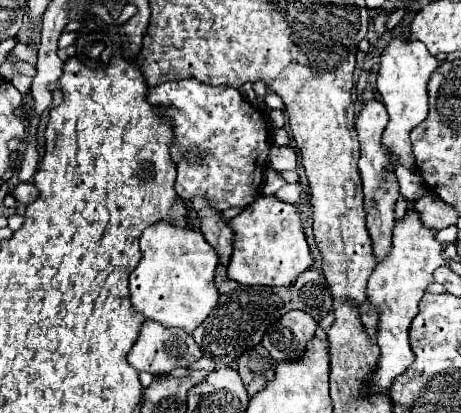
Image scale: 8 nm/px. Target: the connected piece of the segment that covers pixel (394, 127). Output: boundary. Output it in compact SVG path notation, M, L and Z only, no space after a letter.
M393 36L387 48L381 52L377 90L389 112L389 124L383 134L383 144L391 154L391 162L401 162L407 168L415 166L409 132L427 118L427 80L437 66L439 62L429 54L425 44L403 40L403 36Z

